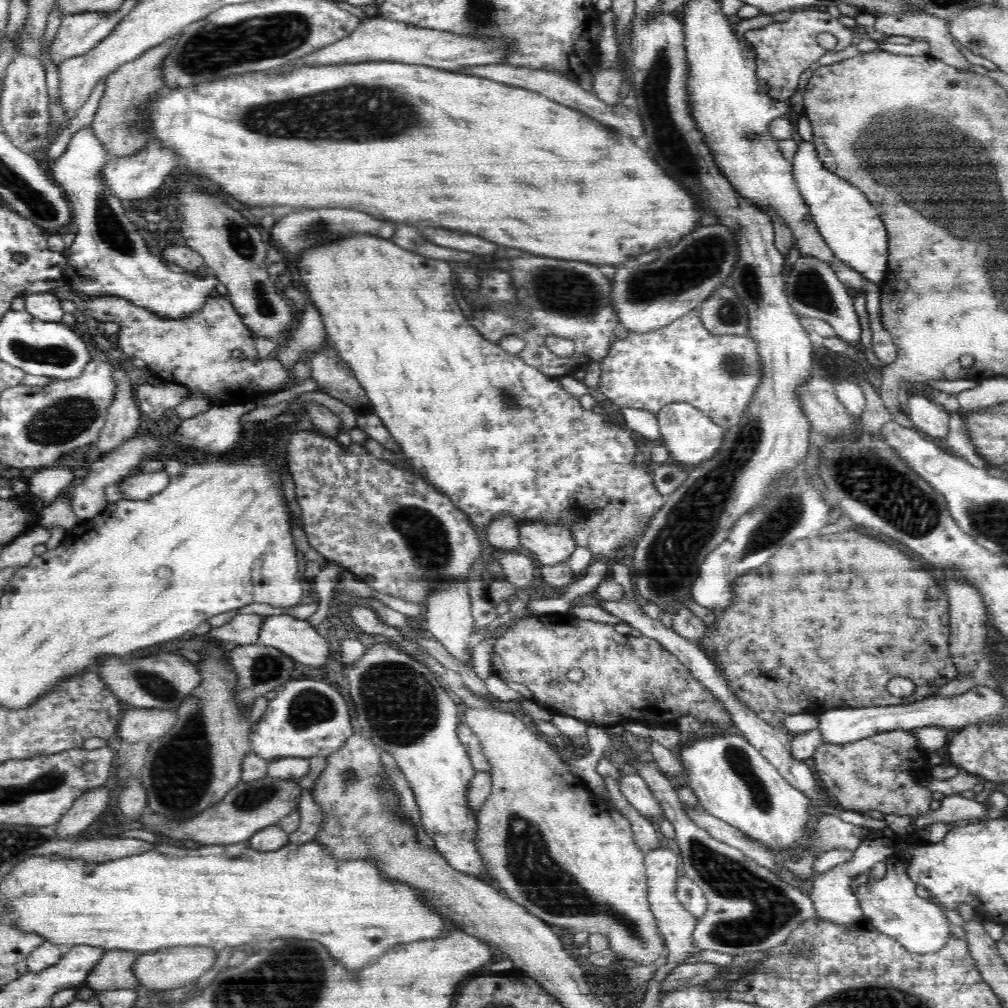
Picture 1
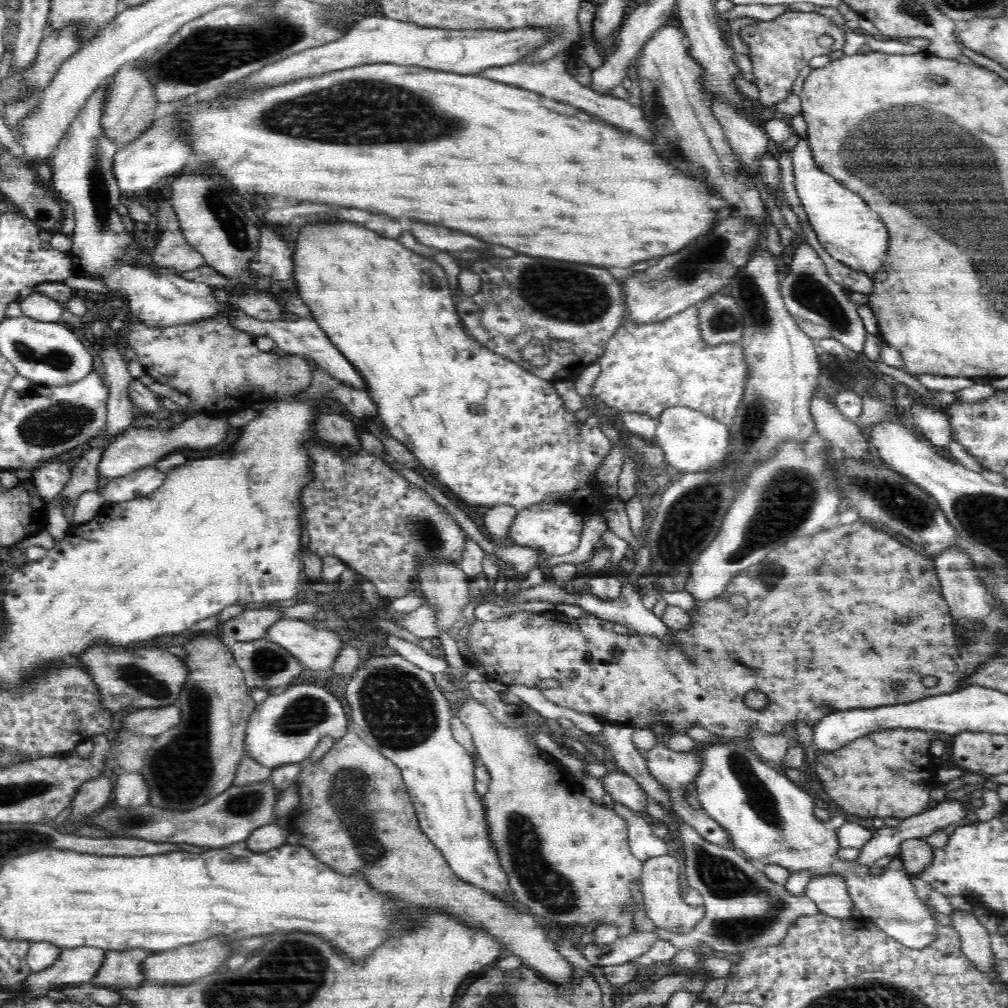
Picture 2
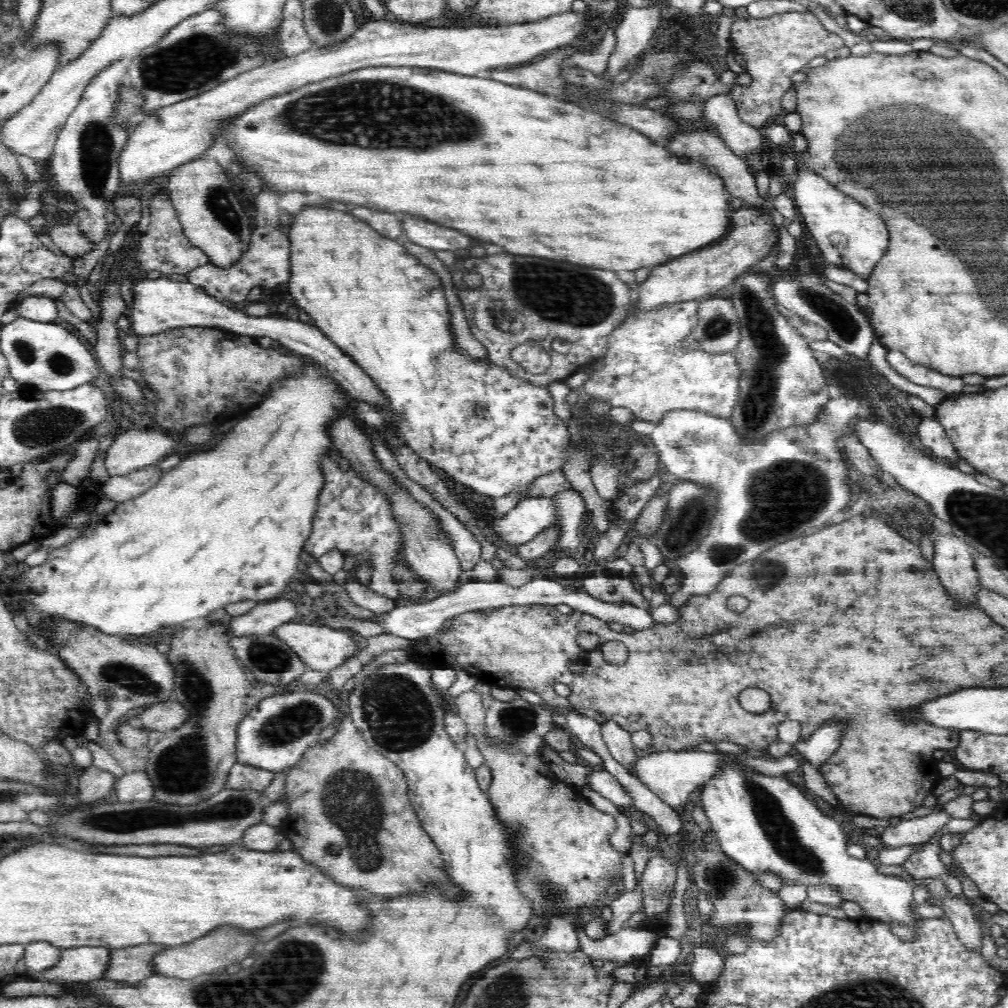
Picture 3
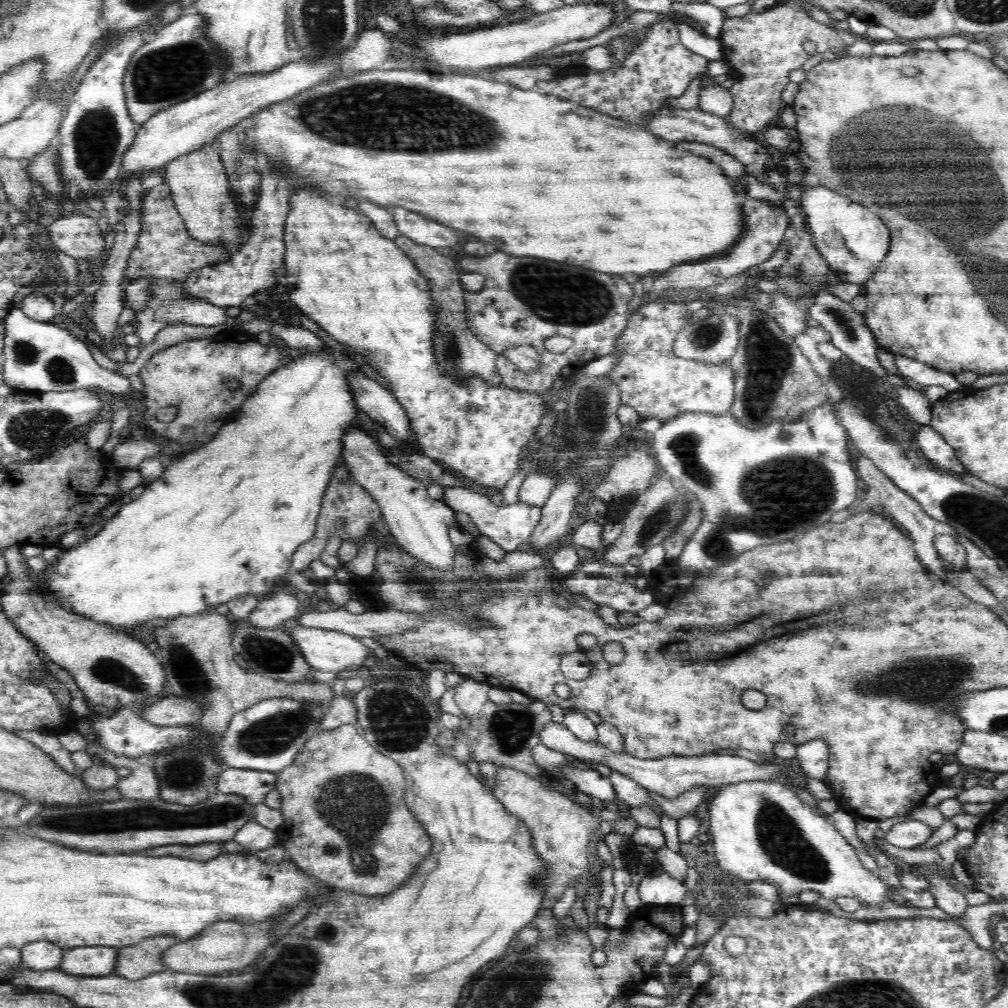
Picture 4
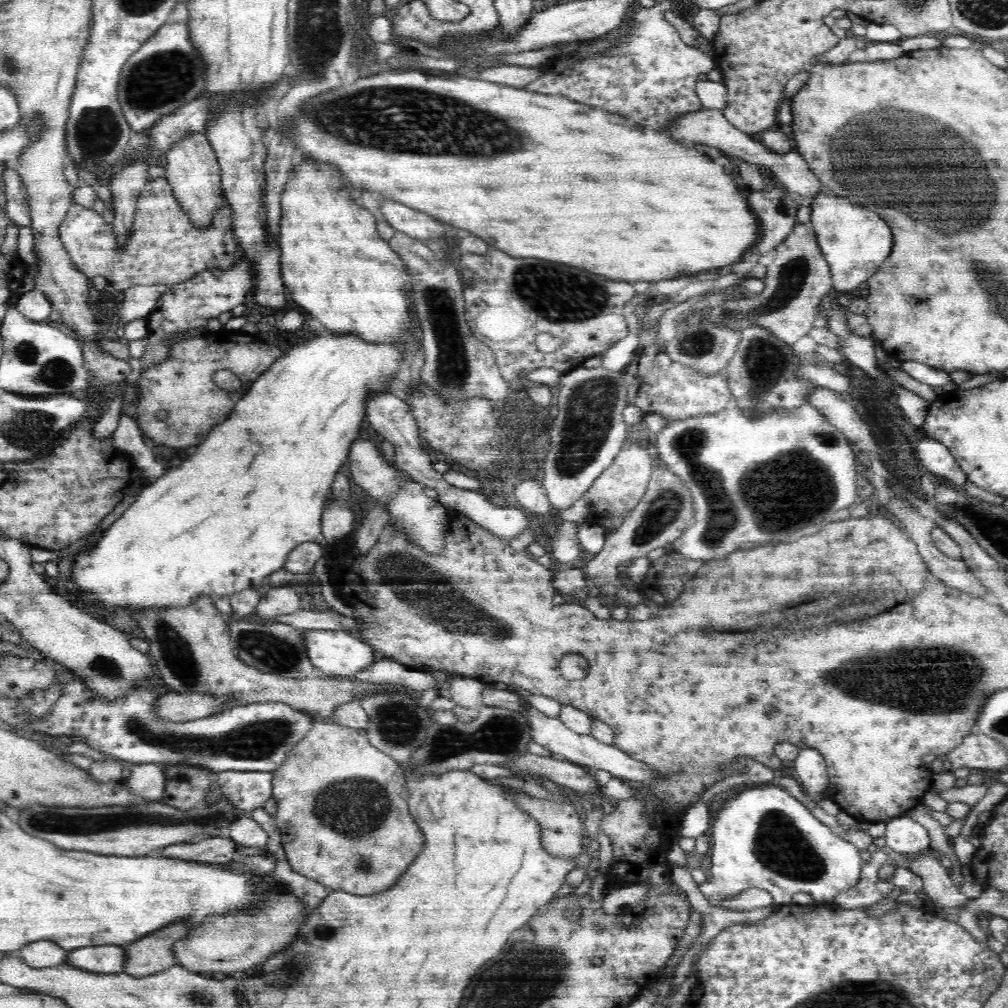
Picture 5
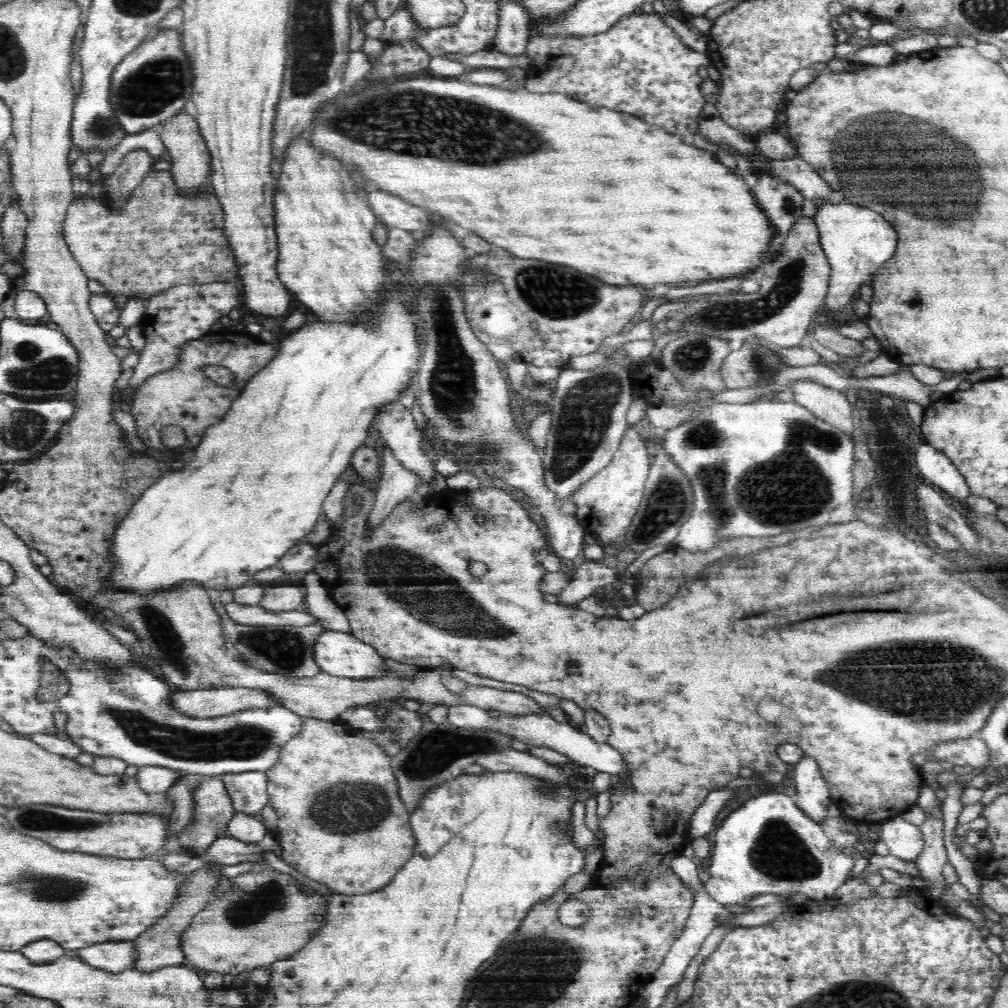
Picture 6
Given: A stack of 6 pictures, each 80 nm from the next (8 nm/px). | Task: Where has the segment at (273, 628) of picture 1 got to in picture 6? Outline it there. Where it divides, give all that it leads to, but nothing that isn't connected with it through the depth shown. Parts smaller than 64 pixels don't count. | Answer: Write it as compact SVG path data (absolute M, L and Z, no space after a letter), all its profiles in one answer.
M324 629L315 640L314 661L322 671L332 676L351 679L387 676L390 661L382 657L373 646L360 642L354 635Z

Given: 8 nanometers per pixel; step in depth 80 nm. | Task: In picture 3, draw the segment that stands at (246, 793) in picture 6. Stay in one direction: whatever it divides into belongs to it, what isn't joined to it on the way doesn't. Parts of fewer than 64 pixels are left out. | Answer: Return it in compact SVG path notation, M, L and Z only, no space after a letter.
M236 763L230 768L226 789L263 791L269 782L275 777L275 773L256 766Z

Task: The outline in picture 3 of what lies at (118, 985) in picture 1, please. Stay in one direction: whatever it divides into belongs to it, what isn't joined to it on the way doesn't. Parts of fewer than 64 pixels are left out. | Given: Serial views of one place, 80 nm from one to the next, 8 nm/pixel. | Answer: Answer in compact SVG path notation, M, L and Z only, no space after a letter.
M142 943L113 949L110 966L101 977L136 984L154 974L154 958L166 948L166 943Z

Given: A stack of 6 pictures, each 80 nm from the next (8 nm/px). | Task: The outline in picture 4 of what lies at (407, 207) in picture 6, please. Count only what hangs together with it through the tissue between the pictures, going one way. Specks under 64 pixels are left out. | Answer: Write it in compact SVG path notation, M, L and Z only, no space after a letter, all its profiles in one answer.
M394 208L392 212L394 212L394 218L396 218L401 234L418 244L434 246L434 248L446 248L446 246L460 244L458 232L440 222L426 220L424 216L404 210L404 208Z

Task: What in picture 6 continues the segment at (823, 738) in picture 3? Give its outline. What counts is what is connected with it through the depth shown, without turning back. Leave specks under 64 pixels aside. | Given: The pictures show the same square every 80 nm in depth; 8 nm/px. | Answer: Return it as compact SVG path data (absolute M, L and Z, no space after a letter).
M804 755L794 768L794 784L798 796L798 809L806 813L810 820L822 822L826 818L826 810L833 803L830 789L819 772L818 762L810 755Z

